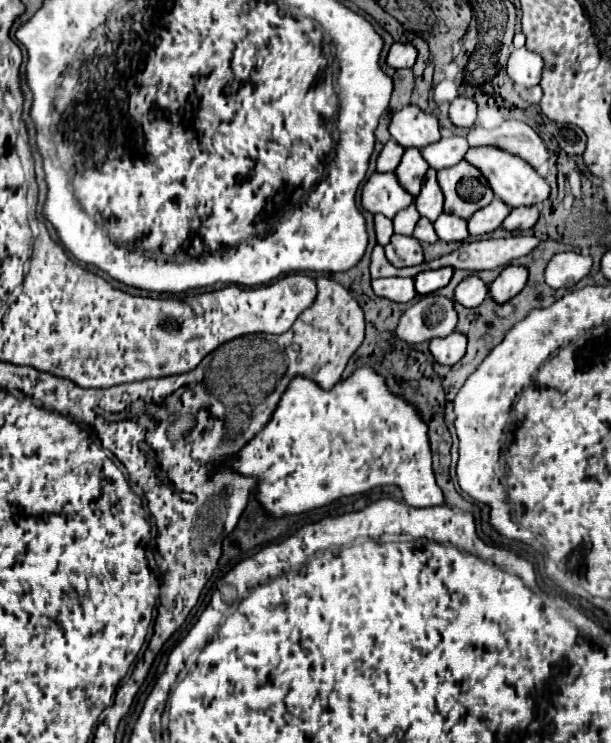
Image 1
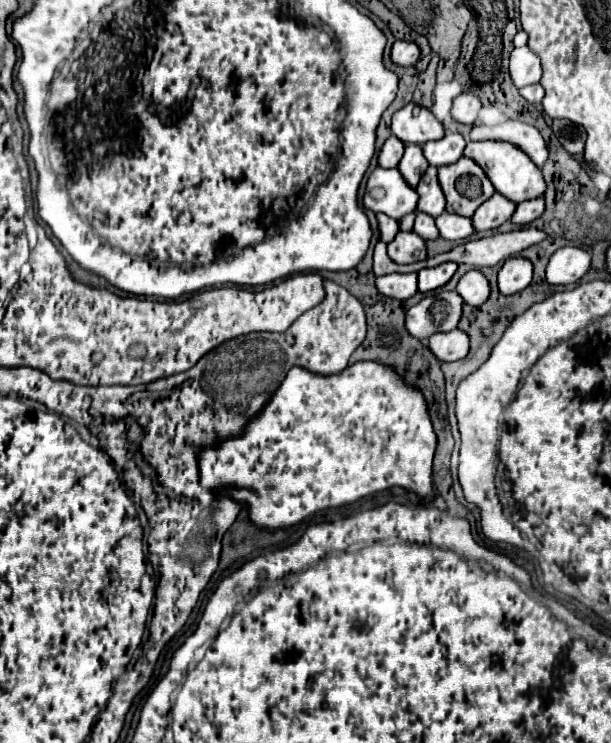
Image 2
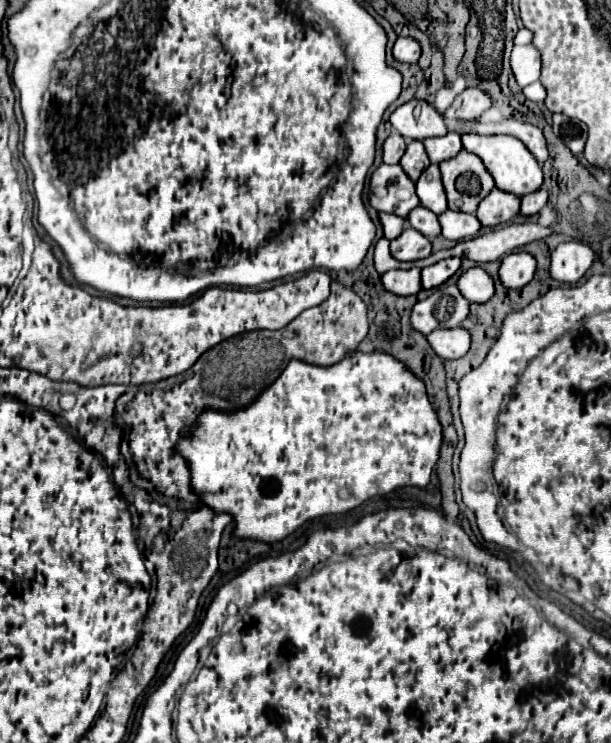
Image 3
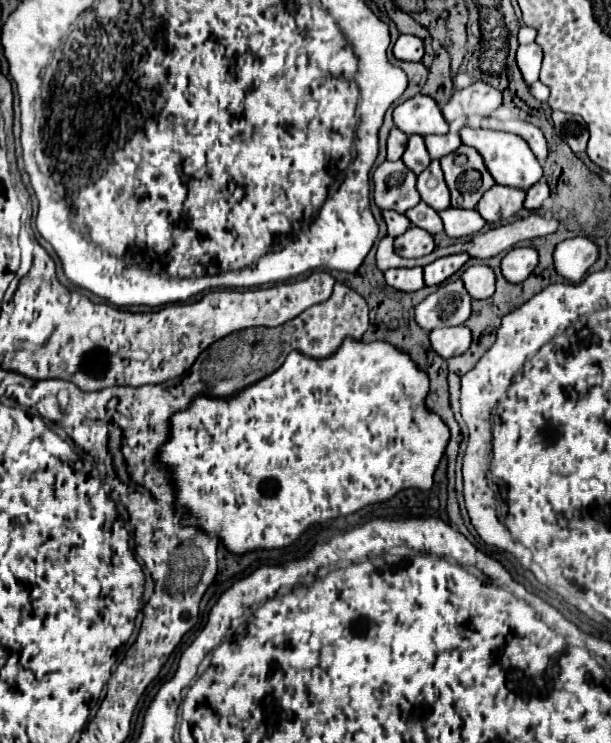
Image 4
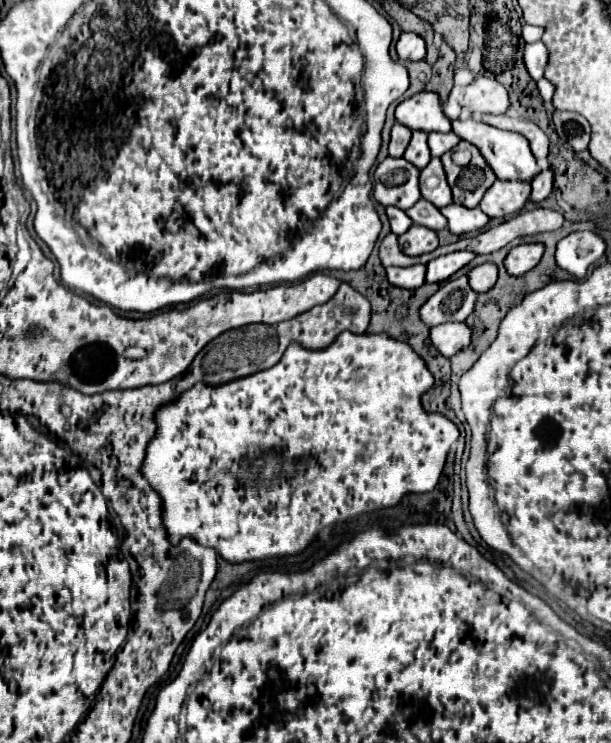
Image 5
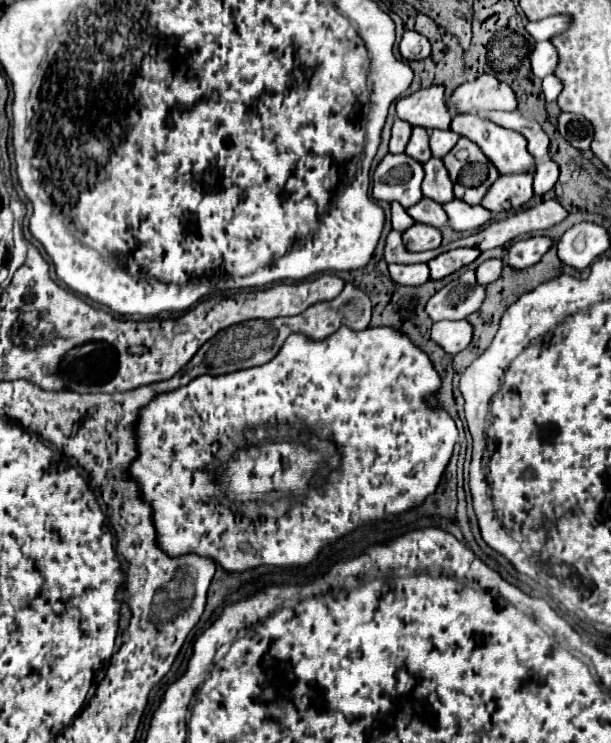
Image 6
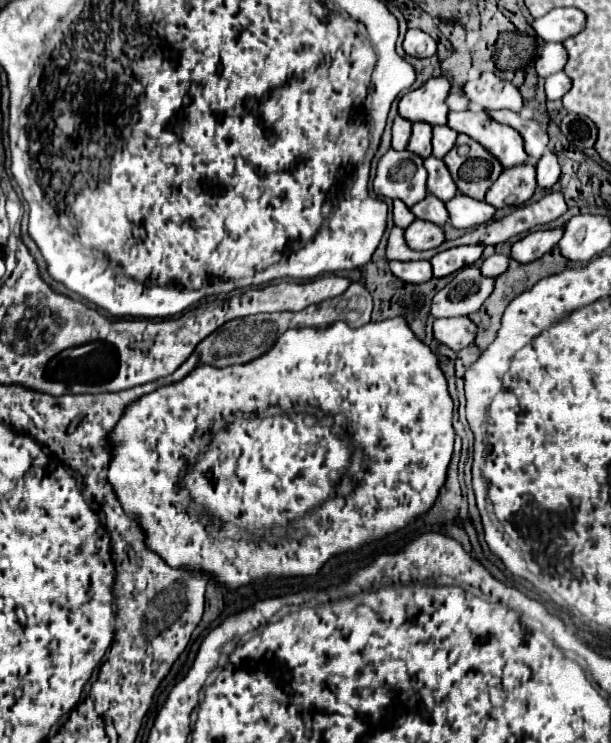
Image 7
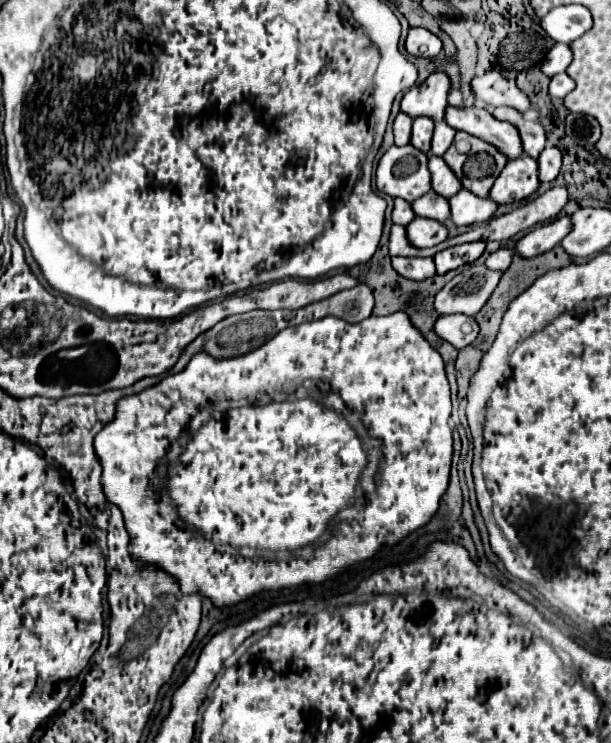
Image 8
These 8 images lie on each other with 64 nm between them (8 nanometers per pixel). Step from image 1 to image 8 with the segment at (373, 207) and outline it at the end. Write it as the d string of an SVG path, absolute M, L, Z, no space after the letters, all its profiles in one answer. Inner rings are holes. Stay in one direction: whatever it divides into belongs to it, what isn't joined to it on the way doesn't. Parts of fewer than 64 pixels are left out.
M412 144L392 146L376 168L376 188L392 198L400 196L406 202L414 202L432 190L428 154L420 152Z

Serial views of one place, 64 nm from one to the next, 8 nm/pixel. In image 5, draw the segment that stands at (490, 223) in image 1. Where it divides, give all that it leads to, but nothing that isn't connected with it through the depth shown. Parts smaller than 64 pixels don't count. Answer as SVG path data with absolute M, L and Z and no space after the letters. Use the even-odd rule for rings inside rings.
M496 180L484 194L480 208L490 218L504 218L520 212L530 198L530 182L520 180Z

